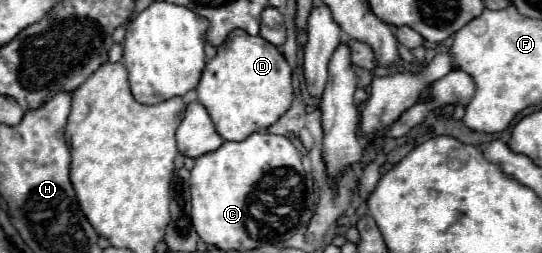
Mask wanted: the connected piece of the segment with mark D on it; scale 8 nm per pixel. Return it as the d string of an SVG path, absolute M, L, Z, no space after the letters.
M234 30L226 42L218 48L218 54L206 64L202 78L196 86L198 102L208 110L218 134L224 140L244 140L256 130L266 130L272 126L292 104L292 70L286 58L276 46L264 42L260 35L250 36L244 30Z

